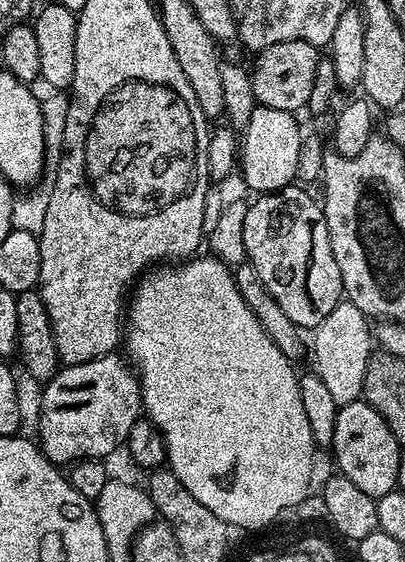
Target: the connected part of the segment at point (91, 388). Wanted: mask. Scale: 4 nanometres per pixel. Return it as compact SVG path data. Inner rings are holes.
M117 354L100 356L82 364L58 367L54 376L44 381L42 388L45 389L41 392L41 413L37 416L37 432L41 435L39 447L46 458L58 466L68 466L79 460L109 458L120 444L122 447L128 441L131 426L135 426L135 422L143 416L141 381L137 379L136 371Z

